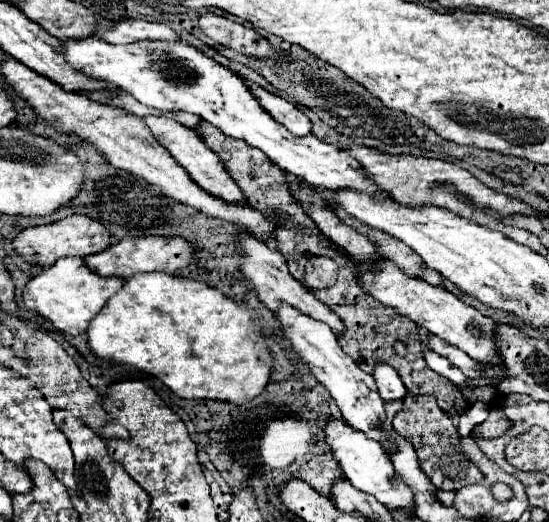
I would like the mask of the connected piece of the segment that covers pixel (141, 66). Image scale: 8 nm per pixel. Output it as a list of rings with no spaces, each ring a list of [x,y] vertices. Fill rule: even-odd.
[[[68,38],[62,42],[62,56],[74,70],[80,70],[96,80],[112,82],[112,84],[120,86],[120,90],[132,94],[138,102],[142,102],[146,106],[152,106],[158,110],[182,110],[182,112],[190,112],[190,114],[196,114],[196,116],[208,120],[212,126],[220,128],[226,136],[244,140],[250,146],[260,148],[284,172],[302,176],[306,182],[310,182],[314,186],[324,186],[324,188],[334,188],[334,190],[336,188],[356,188],[356,190],[364,190],[368,194],[384,196],[384,190],[380,190],[366,178],[364,170],[360,170],[360,164],[352,156],[344,154],[344,150],[336,148],[334,144],[326,144],[326,142],[318,140],[316,136],[296,138],[296,136],[288,134],[288,130],[262,108],[260,100],[252,94],[252,90],[246,86],[246,82],[240,74],[232,72],[224,64],[218,64],[214,58],[210,58],[202,50],[190,46],[182,40],[180,42],[138,40],[132,44],[108,44],[100,38]]]

